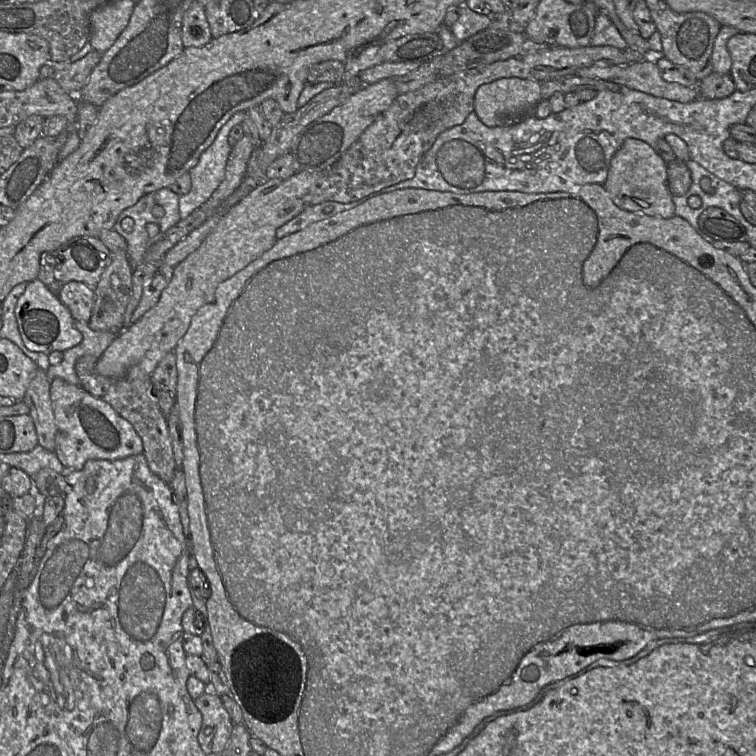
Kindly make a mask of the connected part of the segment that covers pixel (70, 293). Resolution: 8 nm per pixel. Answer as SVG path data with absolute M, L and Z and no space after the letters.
M71 281L62 284L58 298L75 321L89 323L95 300L94 289L82 282Z

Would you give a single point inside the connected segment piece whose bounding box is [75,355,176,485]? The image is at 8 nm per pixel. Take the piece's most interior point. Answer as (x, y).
(133, 398)

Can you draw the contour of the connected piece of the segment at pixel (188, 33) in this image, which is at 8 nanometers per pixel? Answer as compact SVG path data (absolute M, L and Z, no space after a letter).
M194 1L183 15L181 38L185 48L202 47L213 38L204 6L198 1Z

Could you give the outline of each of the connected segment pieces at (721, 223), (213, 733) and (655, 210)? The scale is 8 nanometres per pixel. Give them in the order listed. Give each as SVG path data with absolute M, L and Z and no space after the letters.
M713 206L700 214L698 233L717 249L748 241L746 228L727 211Z
M207 690L193 701L202 715L198 733L198 742L202 751L206 755L221 752L229 743L234 723L220 696Z
M627 138L623 142L610 161L603 186L611 200L621 209L662 218L676 215L672 195L667 187L667 165L643 140Z

